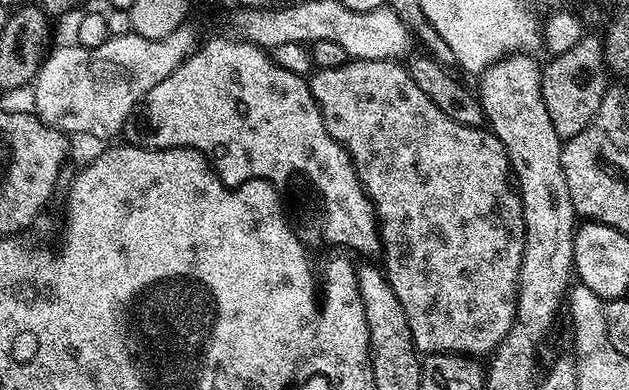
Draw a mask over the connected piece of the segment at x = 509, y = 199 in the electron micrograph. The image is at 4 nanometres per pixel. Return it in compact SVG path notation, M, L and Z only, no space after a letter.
M354 60L334 69L319 69L310 76L312 93L316 105L320 107L322 122L326 130L338 143L348 150L352 165L360 179L364 193L372 200L376 211L376 222L380 230L380 252L384 276L390 282L402 310L406 310L406 322L410 322L410 334L417 353L451 352L473 358L484 358L496 351L496 347L506 338L516 317L516 291L520 285L520 267L524 257L524 206L520 203L517 189L510 183L510 165L504 143L483 127L471 128L454 122L422 90L414 78L410 78L407 67L395 60Z

